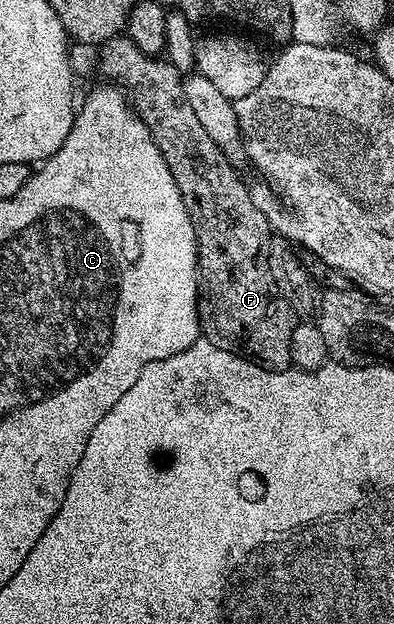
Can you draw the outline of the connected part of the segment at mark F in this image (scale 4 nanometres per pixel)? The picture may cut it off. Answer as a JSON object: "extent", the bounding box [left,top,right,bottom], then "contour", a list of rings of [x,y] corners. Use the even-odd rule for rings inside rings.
{"extent":[98,36,297,372],"contour":[[[126,36],[110,38],[109,41],[102,43],[98,53],[98,73],[103,73],[107,77],[104,79],[110,80],[114,85],[125,91],[135,113],[149,128],[157,148],[161,148],[161,156],[165,156],[165,160],[169,164],[169,172],[173,172],[173,180],[177,180],[177,188],[185,200],[185,208],[195,225],[195,243],[199,253],[199,325],[206,341],[212,346],[219,347],[220,351],[230,352],[239,358],[248,358],[250,362],[255,362],[265,370],[274,372],[276,370],[288,369],[291,366],[291,341],[293,340],[293,332],[297,325],[297,315],[293,307],[287,303],[287,297],[276,286],[275,277],[272,276],[271,269],[269,268],[269,244],[273,237],[271,222],[259,211],[259,206],[251,199],[251,194],[247,191],[246,184],[239,179],[238,172],[231,167],[234,166],[232,159],[226,158],[223,155],[223,150],[217,148],[217,144],[213,144],[212,138],[209,137],[209,132],[205,132],[203,125],[198,122],[197,115],[194,114],[192,106],[189,105],[189,100],[185,100],[184,75],[174,67],[172,62],[160,60],[158,57],[141,52],[141,48],[137,48],[137,44],[133,44],[133,40]]]}

